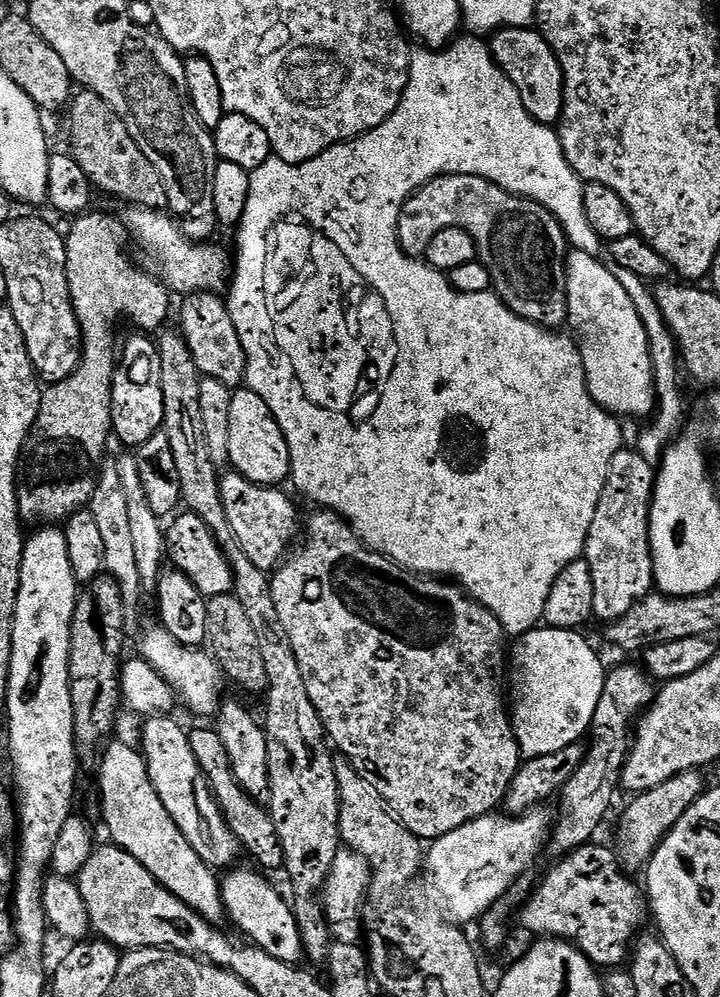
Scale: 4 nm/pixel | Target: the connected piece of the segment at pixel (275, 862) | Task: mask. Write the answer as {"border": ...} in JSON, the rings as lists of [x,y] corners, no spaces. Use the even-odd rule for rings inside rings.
{"border":[[[215,727],[191,729],[188,732],[188,742],[190,750],[194,750],[194,758],[197,759],[198,766],[215,796],[221,814],[241,847],[254,856],[263,871],[281,871],[284,865],[284,855],[281,844],[277,840],[272,817],[259,803],[241,790],[238,782],[232,777],[232,767],[229,766],[226,752],[222,746],[222,738],[217,734]]]}

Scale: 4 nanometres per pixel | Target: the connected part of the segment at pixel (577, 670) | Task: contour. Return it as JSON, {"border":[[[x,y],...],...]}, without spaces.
{"border":[[[537,626],[515,641],[516,653],[510,656],[510,692],[516,695],[516,701],[511,701],[510,715],[524,760],[554,754],[554,750],[575,744],[581,739],[580,735],[583,732],[585,735],[592,727],[594,710],[598,710],[598,698],[602,698],[606,667],[600,661],[599,654],[580,635],[579,631],[571,628]]]}

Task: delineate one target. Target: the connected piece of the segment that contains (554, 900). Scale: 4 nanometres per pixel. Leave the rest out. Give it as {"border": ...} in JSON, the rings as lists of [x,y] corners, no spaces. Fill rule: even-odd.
{"border":[[[589,842],[583,848],[578,848],[574,852],[563,857],[544,876],[541,884],[537,883],[533,887],[530,895],[525,899],[518,912],[520,924],[528,932],[533,932],[536,938],[555,938],[574,942],[576,947],[593,962],[604,960],[608,956],[608,944],[616,940],[608,928],[629,928],[636,932],[644,923],[650,920],[650,905],[645,889],[640,888],[631,880],[629,873],[622,867],[617,853],[608,848],[603,848],[597,842]]]}

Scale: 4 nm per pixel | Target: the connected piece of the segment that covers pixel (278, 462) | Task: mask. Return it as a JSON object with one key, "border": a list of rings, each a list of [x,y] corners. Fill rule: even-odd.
{"border":[[[240,386],[232,392],[232,401],[230,402],[230,432],[228,434],[228,464],[241,476],[246,477],[250,482],[262,484],[265,486],[283,485],[283,480],[287,481],[292,475],[292,467],[290,466],[290,454],[288,443],[282,434],[282,430],[278,426],[278,422],[272,416],[270,406],[266,406],[266,402],[262,397],[253,392],[247,386]]]}

